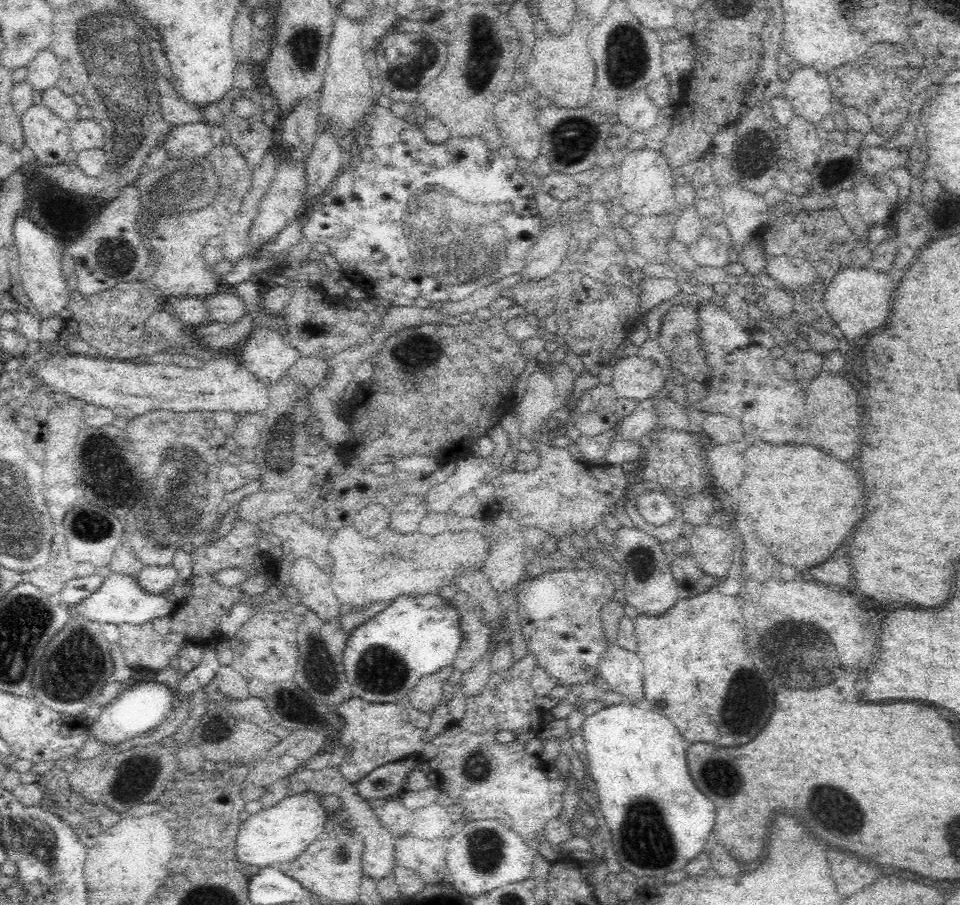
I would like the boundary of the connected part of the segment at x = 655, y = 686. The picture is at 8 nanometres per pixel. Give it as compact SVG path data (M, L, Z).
M722 583L698 596L684 598L662 616L638 614L632 619L638 648L636 654L643 662L643 706L668 716L682 736L691 744L712 742L716 746L742 746L750 742L768 724L774 710L774 684L758 674L744 642L744 616L742 592L728 593Z

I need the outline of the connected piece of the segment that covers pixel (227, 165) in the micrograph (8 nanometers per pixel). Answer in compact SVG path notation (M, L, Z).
M232 144L214 145L208 155L220 184L229 186L233 190L234 195L227 209L231 215L236 215L242 199L250 188L252 170L248 168L246 158Z

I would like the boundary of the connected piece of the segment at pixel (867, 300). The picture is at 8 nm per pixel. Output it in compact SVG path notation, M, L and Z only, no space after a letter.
M863 265L860 269L855 267L841 269L827 287L824 310L842 330L844 337L848 340L860 338L886 322L886 312L890 314L888 304L895 285L893 278L873 270L870 265Z

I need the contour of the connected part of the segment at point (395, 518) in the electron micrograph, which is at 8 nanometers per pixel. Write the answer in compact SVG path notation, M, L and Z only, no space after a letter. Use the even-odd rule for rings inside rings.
M410 494L393 506L389 527L398 534L410 534L419 530L420 521L430 512L423 503L423 495Z

